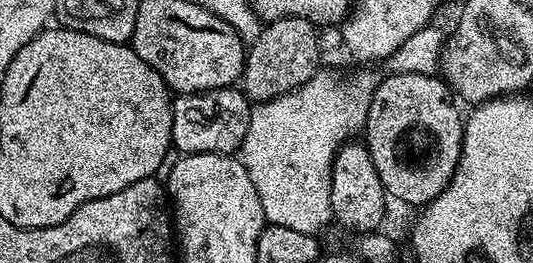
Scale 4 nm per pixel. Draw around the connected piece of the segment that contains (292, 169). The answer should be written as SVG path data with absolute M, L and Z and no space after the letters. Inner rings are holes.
M317 70L310 82L290 94L257 103L250 114L250 126L246 126L246 138L238 153L246 174L250 174L250 182L254 182L254 190L258 190L265 221L311 236L316 236L327 224L333 223L330 190L336 152L343 144L363 133L372 95L382 79L381 73L356 72L345 80L339 80L334 73L324 71Z

